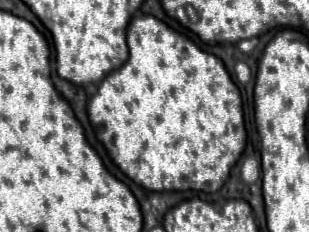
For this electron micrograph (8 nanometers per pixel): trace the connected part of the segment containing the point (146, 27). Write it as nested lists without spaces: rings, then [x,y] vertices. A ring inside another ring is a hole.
[[[136,16],[132,18],[130,26],[128,26],[128,48],[130,48],[130,58],[124,66],[120,66],[118,70],[110,72],[98,86],[98,92],[92,96],[92,100],[88,102],[88,114],[92,124],[96,126],[96,134],[100,138],[100,142],[106,146],[110,158],[116,162],[116,166],[128,176],[132,178],[136,184],[148,188],[148,190],[156,190],[156,192],[164,192],[164,190],[204,190],[204,192],[216,192],[222,188],[222,184],[226,182],[232,166],[238,162],[240,154],[244,152],[246,146],[246,128],[244,128],[244,110],[242,110],[242,96],[238,86],[234,84],[232,76],[228,74],[224,62],[202,50],[194,40],[190,40],[186,34],[176,32],[174,28],[170,28],[168,24],[164,24],[162,20],[154,18],[154,16]]]

